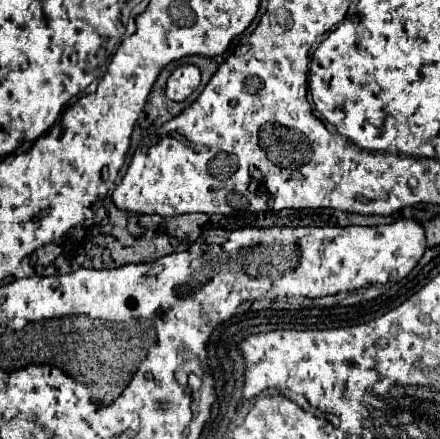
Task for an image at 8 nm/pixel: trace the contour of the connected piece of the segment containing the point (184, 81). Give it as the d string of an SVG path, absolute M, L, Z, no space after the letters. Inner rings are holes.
M182 64L168 78L166 96L174 102L182 102L198 88L198 84L200 84L200 70L194 64Z

